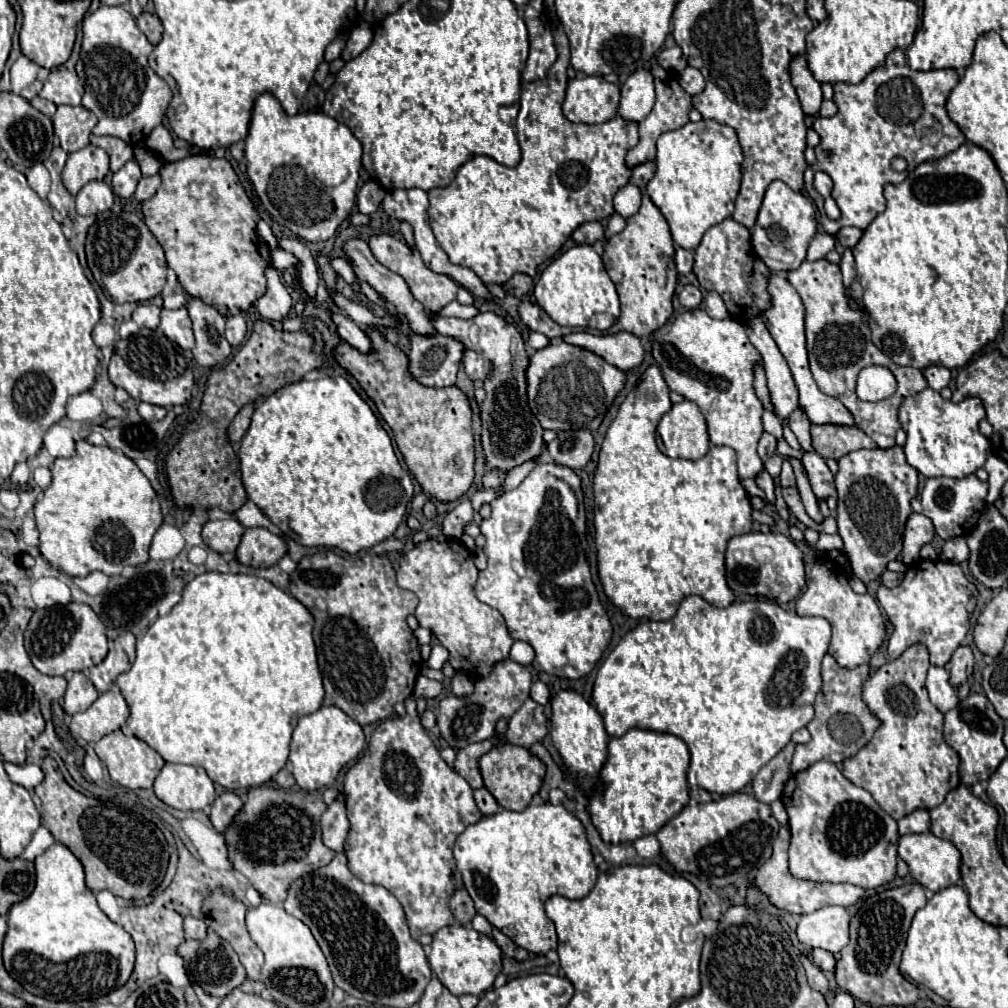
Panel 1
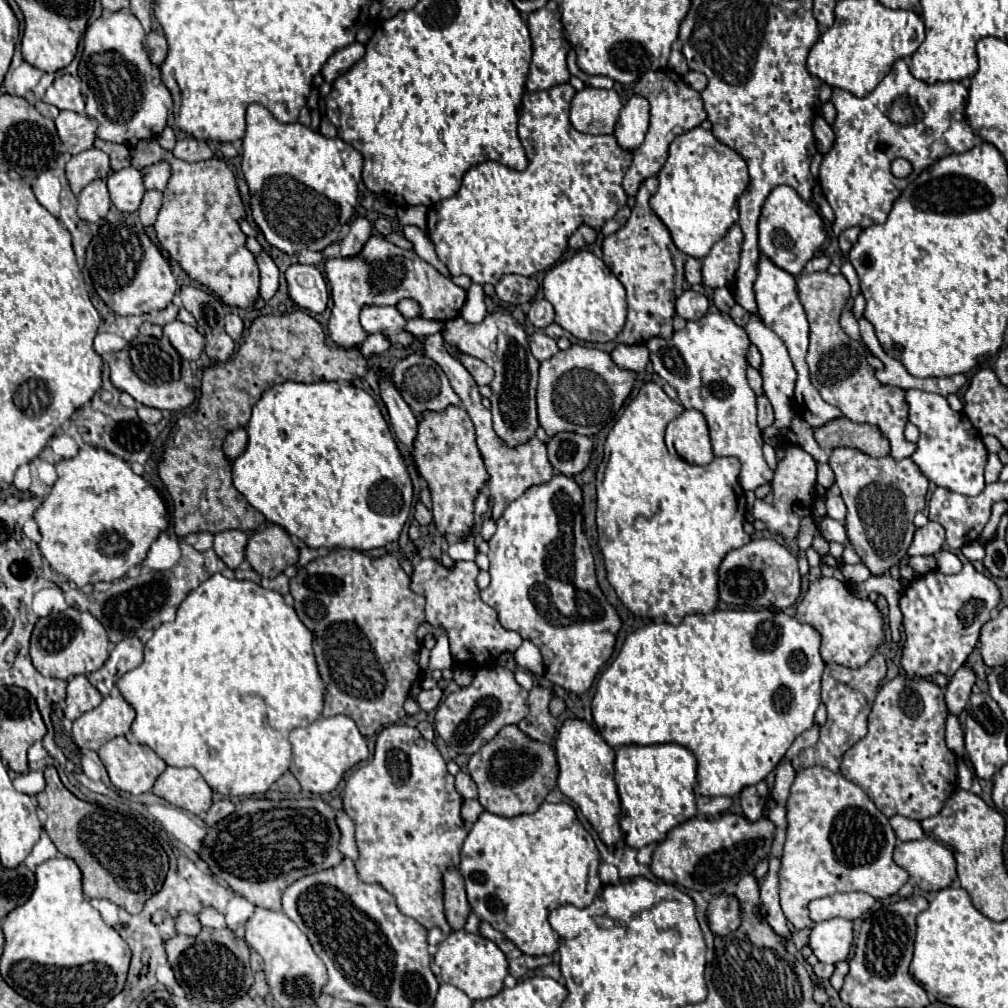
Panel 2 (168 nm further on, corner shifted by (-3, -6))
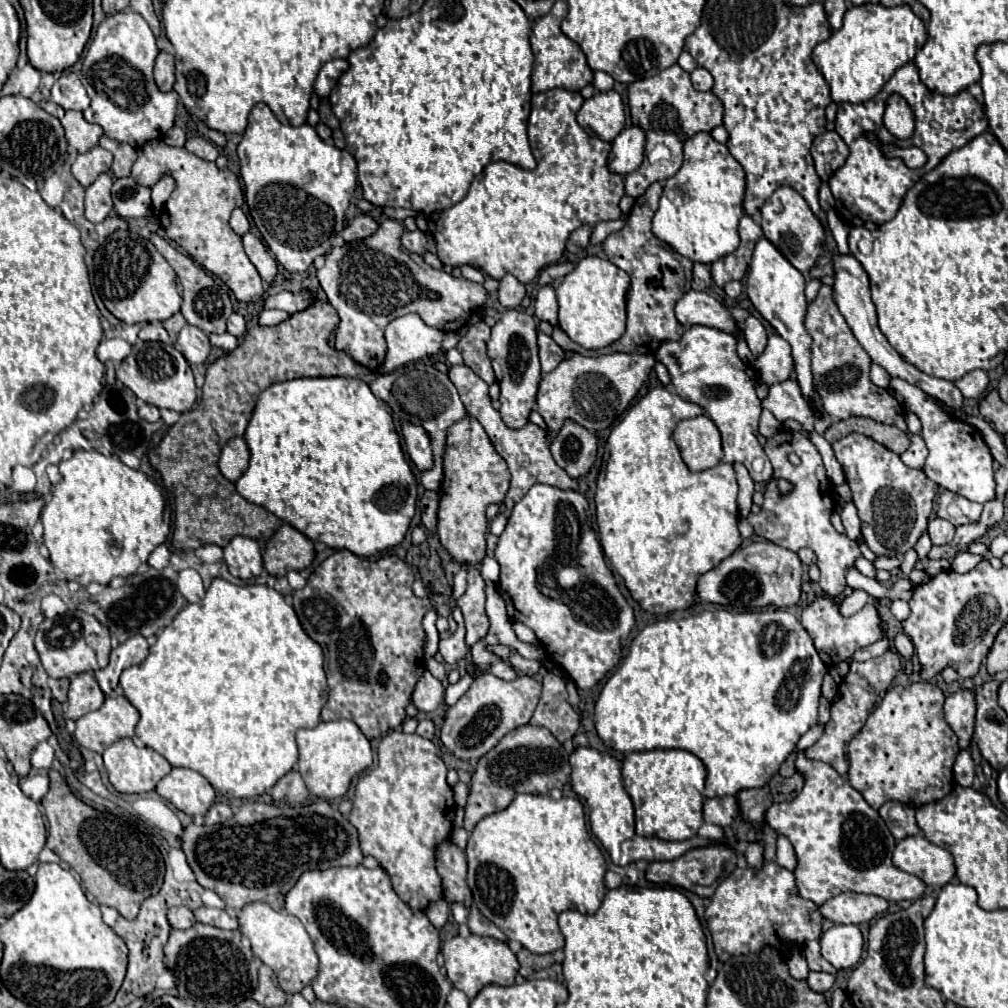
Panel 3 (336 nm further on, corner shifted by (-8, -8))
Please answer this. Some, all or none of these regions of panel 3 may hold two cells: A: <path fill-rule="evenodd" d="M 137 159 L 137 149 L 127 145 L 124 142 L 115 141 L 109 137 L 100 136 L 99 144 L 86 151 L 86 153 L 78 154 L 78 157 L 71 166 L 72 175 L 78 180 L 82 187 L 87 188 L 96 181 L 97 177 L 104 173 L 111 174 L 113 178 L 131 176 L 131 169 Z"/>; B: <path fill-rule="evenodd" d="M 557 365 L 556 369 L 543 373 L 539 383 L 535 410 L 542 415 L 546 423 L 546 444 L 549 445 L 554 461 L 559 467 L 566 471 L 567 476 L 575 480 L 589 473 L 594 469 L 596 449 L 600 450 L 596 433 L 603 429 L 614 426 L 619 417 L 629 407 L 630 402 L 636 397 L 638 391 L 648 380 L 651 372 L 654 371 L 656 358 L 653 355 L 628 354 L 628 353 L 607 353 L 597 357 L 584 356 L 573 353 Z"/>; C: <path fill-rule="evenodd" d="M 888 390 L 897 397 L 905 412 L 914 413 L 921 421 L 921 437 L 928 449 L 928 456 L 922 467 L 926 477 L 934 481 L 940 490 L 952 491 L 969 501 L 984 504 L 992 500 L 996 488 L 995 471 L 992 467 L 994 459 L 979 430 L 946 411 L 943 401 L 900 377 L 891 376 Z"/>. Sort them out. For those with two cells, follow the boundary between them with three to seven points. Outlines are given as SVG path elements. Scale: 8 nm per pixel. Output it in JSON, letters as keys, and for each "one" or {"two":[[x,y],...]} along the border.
{"A":{"two":[[99,143],[112,156],[110,172]]},"B":{"two":[[595,435],[584,426],[568,420],[559,429],[549,446]]},"C":"one"}

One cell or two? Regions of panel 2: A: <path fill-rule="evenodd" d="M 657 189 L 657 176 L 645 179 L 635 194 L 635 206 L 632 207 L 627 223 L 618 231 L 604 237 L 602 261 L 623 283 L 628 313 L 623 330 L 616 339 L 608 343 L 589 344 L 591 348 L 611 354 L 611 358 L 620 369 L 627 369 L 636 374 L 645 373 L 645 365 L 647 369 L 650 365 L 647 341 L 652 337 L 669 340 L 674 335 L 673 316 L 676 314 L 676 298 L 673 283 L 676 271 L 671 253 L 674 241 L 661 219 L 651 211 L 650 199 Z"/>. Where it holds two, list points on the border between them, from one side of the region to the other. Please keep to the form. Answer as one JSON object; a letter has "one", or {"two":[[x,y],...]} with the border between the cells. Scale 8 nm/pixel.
{"A":{"two":[[645,345],[640,343],[619,344],[609,353]]}}

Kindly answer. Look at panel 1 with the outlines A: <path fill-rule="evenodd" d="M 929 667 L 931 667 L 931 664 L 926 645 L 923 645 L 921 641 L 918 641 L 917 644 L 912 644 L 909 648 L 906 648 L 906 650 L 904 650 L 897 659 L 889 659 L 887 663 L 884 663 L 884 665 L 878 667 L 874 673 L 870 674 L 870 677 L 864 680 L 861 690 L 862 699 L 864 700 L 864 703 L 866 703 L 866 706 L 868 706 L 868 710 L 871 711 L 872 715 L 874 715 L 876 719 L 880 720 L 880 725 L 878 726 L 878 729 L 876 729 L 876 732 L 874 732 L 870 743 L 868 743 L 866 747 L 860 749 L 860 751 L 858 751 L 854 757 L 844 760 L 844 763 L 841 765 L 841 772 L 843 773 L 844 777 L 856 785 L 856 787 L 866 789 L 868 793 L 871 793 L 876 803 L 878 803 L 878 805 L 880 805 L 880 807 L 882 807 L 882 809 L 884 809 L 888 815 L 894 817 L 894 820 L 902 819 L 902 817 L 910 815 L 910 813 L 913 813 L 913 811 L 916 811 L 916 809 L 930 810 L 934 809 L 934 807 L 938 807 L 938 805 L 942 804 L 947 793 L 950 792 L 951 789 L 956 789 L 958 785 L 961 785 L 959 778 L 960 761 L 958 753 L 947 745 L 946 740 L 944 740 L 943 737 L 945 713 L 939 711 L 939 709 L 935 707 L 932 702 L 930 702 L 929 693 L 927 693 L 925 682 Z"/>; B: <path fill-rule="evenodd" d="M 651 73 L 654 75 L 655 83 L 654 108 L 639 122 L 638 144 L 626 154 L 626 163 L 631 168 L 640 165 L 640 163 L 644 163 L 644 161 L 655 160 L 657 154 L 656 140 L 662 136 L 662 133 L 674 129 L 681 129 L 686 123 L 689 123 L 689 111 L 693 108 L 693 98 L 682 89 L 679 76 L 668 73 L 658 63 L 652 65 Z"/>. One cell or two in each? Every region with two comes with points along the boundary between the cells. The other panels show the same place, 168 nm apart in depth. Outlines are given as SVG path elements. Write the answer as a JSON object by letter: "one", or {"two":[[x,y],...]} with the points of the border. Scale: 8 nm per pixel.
{"A":"one","B":"one"}

